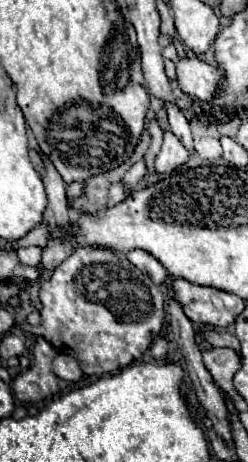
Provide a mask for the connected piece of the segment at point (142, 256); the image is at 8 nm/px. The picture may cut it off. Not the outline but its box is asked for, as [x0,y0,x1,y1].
[126,249,166,283]

